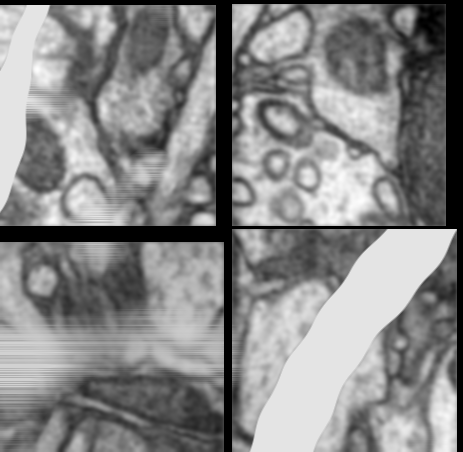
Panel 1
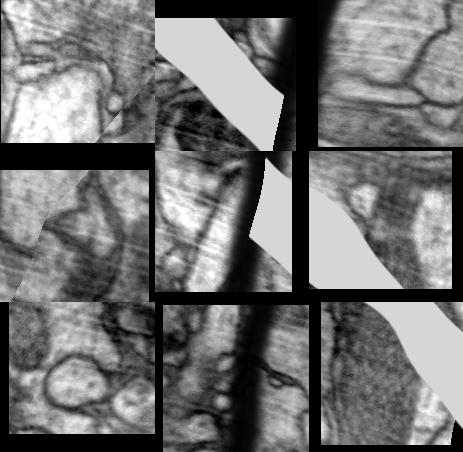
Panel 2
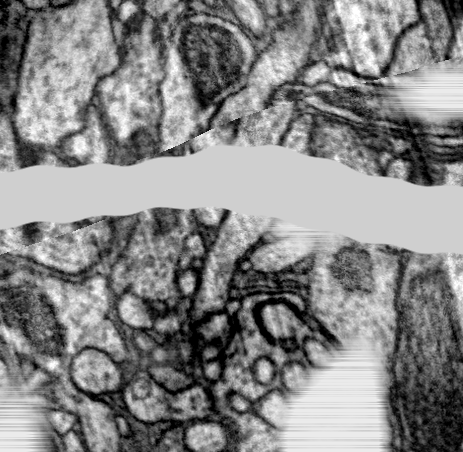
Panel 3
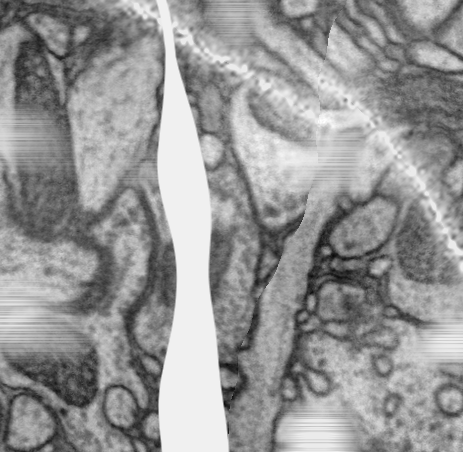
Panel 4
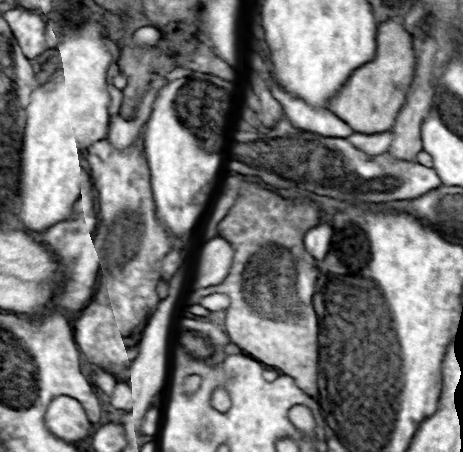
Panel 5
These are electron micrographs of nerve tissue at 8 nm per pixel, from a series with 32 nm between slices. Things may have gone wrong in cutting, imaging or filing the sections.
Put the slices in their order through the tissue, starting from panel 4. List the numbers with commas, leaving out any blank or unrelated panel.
4, 5, 1, 2, 3

